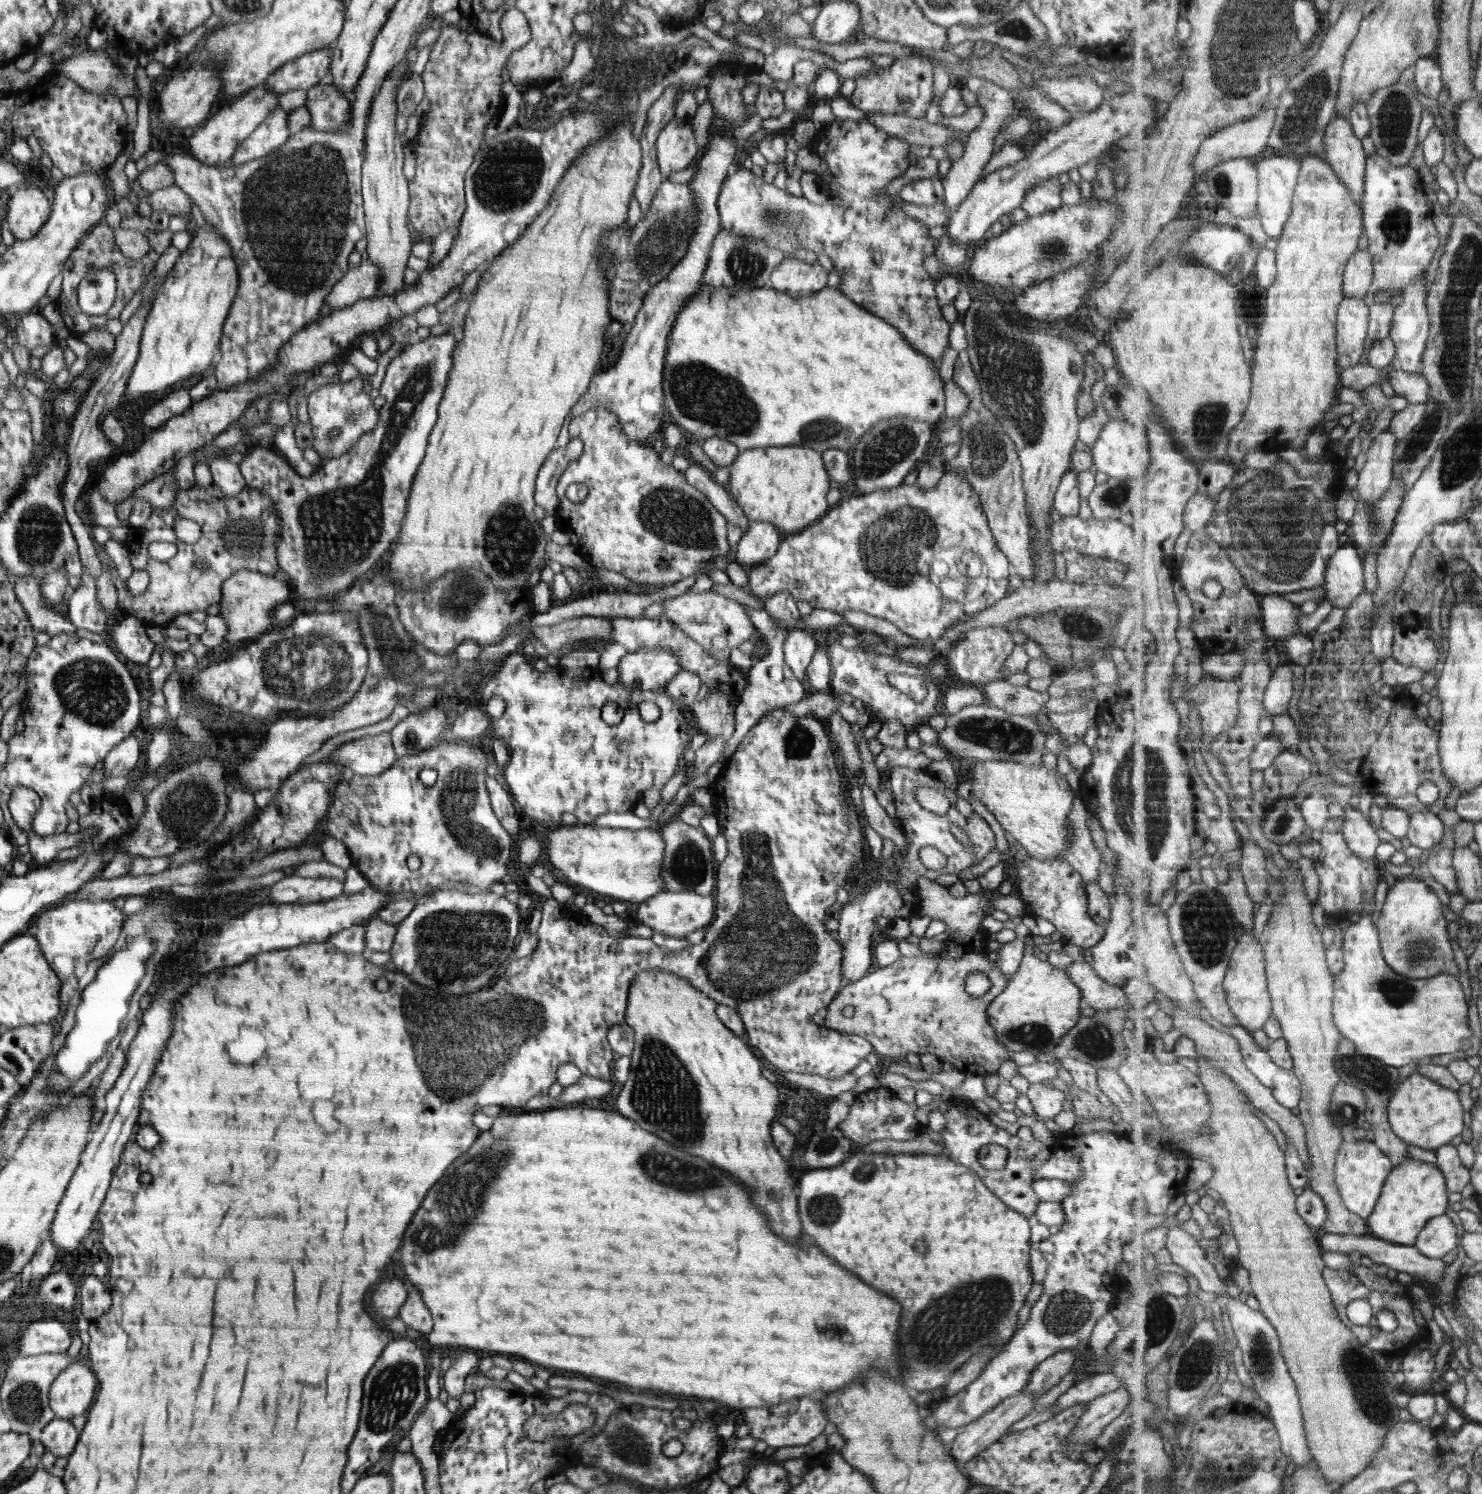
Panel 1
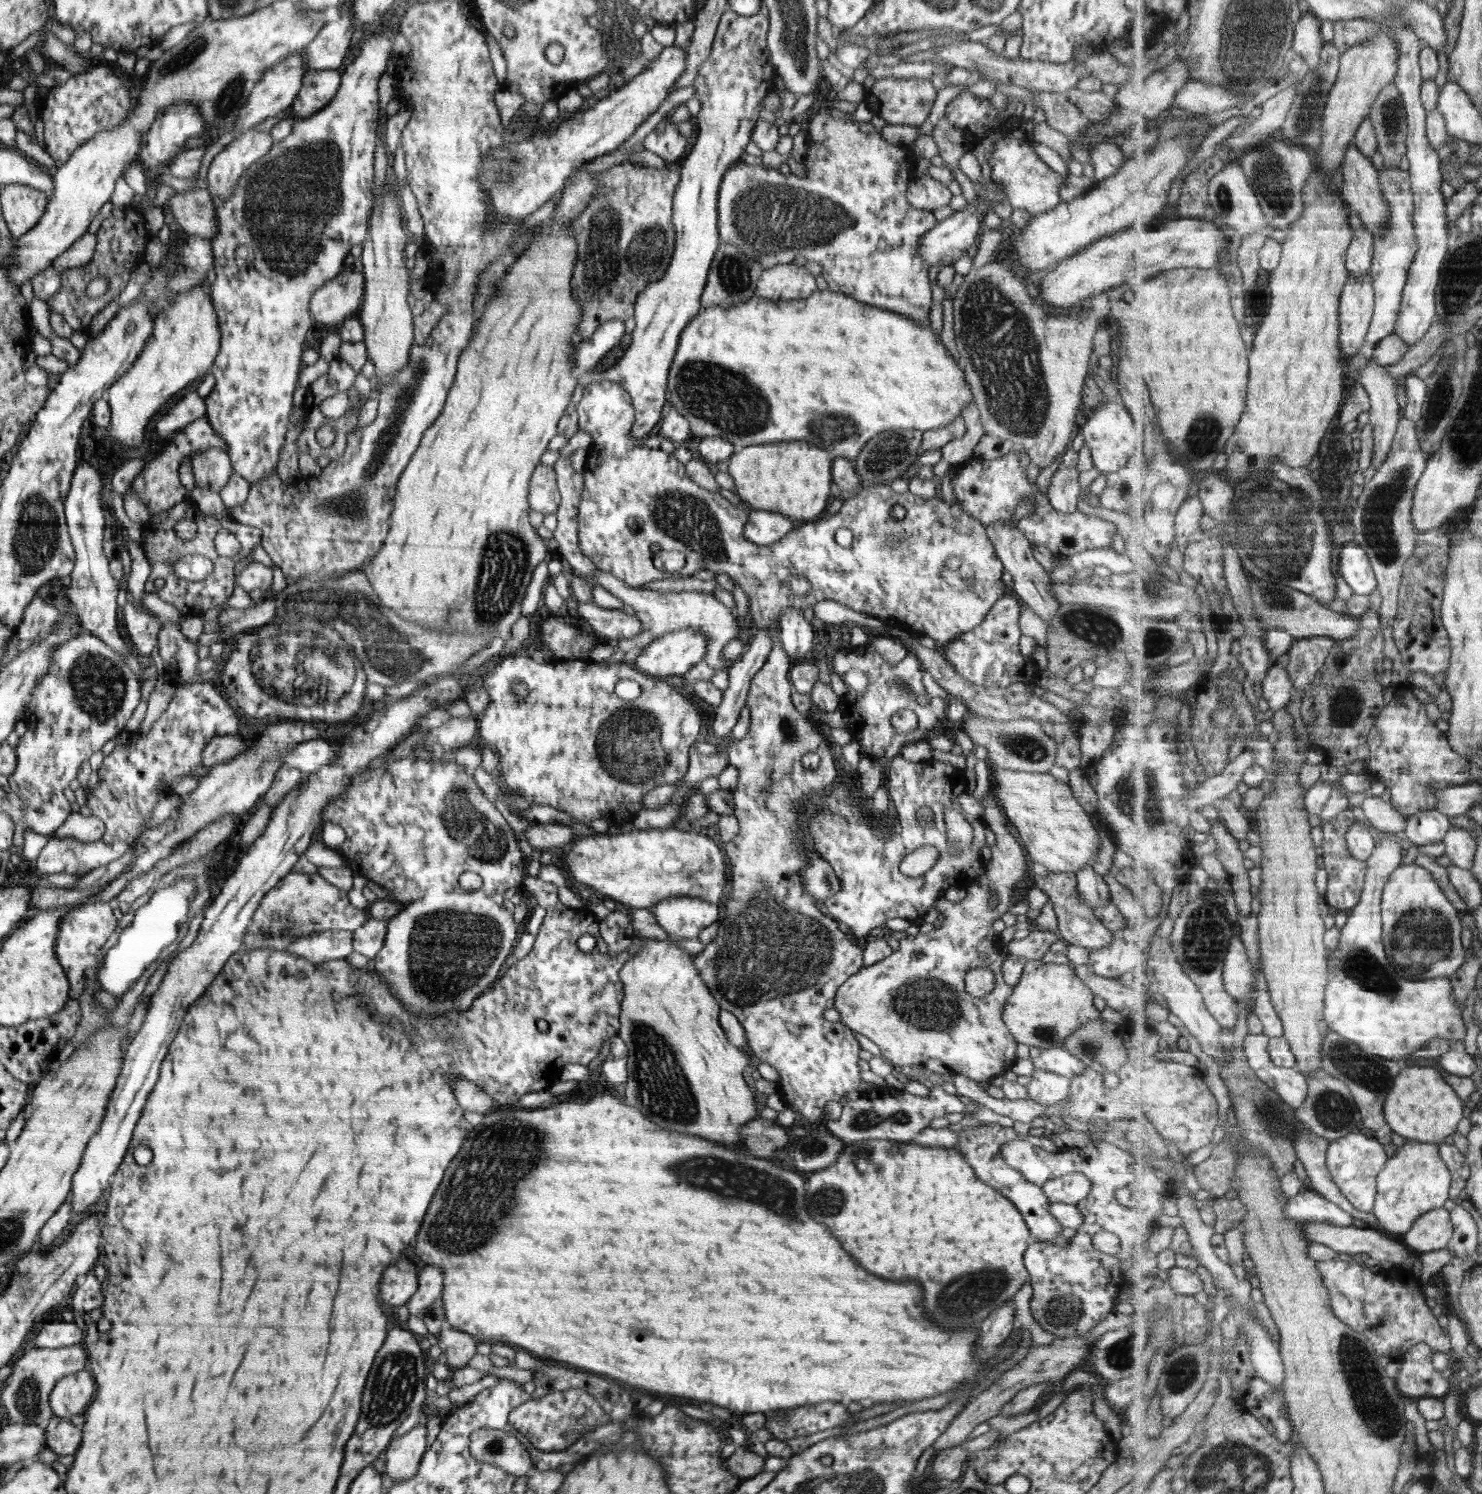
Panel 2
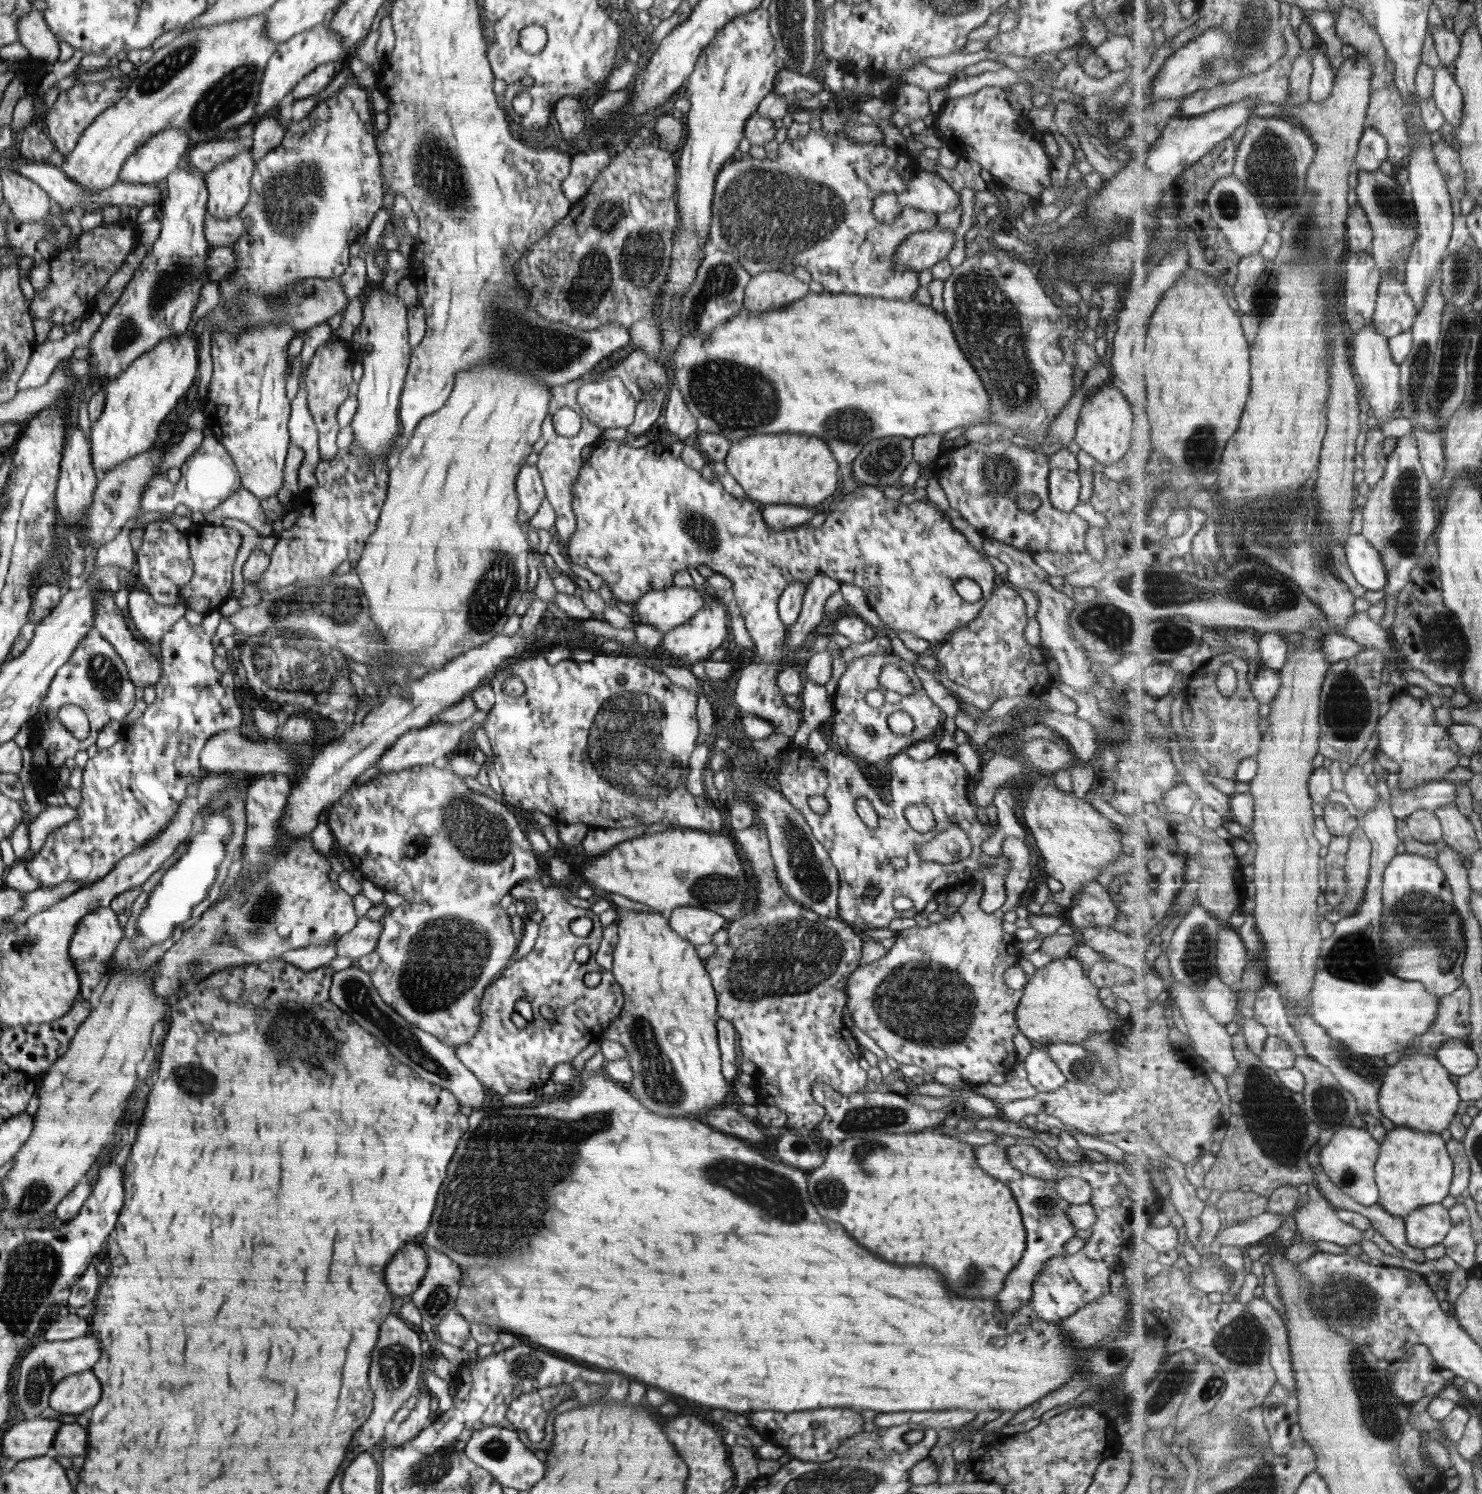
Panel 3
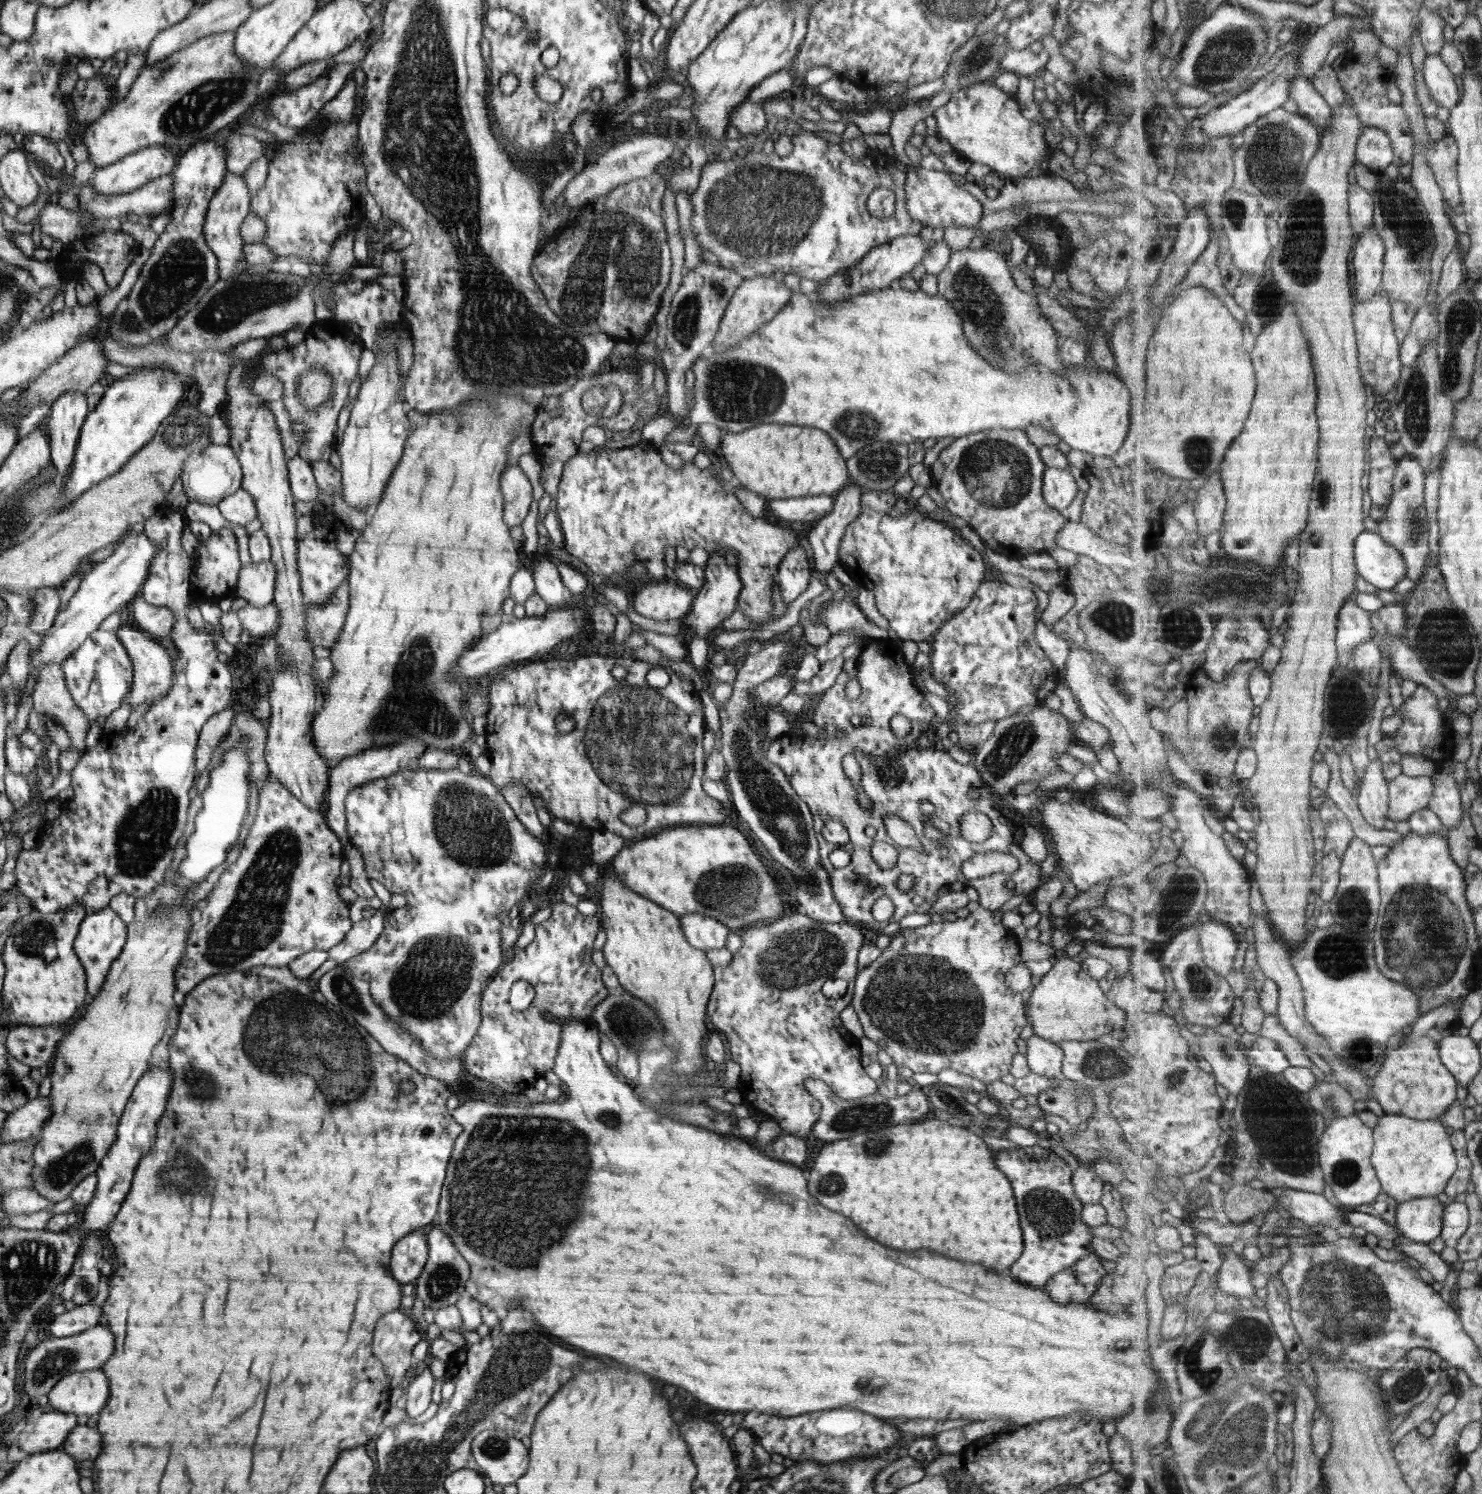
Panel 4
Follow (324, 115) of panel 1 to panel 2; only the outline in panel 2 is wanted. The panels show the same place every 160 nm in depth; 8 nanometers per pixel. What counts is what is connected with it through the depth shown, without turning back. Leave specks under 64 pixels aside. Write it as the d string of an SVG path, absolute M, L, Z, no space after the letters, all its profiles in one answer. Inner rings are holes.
M341 70L306 72L298 98L291 106L294 118L319 113L337 93L341 84Z

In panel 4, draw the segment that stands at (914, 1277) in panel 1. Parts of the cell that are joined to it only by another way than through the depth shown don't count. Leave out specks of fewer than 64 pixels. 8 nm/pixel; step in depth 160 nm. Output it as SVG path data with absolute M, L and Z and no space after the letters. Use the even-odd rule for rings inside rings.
M930 1116L921 1121L904 1122L904 1124L900 1122L900 1124L892 1124L887 1129L880 1129L878 1132L866 1132L849 1139L838 1139L826 1143L818 1152L816 1160L814 1160L814 1166L812 1166L810 1178L808 1178L808 1188L810 1188L810 1194L822 1206L850 1218L856 1226L860 1226L862 1232L866 1232L870 1238L874 1238L880 1244L886 1244L886 1246L896 1248L896 1250L930 1248L930 1250L936 1250L936 1252L948 1252L948 1258L972 1260L976 1264L984 1264L986 1268L990 1268L994 1272L1002 1272L1002 1270L1010 1268L1020 1258L1024 1249L1023 1230L1019 1221L1013 1188L1002 1173L997 1167L994 1152L986 1145L981 1136L974 1134L966 1127L954 1126L940 1119L931 1119Z

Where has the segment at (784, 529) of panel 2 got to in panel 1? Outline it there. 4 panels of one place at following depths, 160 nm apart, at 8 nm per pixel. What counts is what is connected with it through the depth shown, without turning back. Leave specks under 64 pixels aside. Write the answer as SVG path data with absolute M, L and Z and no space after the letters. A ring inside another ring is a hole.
M749 519L748 528L736 546L736 562L746 568L770 560L779 548L780 534L772 523Z

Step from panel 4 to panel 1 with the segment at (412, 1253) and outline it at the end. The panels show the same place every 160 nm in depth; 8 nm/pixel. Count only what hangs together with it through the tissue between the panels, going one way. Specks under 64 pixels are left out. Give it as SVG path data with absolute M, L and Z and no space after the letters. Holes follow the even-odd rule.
M392 1278L388 1282L378 1284L376 1292L372 1294L374 1310L382 1316L396 1316L398 1308L402 1308L409 1292L406 1292L408 1284L404 1284L398 1278Z

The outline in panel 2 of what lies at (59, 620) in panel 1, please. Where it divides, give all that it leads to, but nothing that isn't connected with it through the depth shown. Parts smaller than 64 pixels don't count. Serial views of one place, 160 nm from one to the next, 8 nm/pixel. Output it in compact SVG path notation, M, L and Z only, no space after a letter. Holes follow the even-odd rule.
M36 595L24 611L23 622L19 624L16 632L17 638L33 642L35 638L52 628L59 618L60 614L56 608Z

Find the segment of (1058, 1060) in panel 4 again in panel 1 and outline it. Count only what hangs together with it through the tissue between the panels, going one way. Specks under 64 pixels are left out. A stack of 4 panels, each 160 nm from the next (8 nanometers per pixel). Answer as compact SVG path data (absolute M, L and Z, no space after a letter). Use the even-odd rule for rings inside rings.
M1051 1082L1030 1083L1026 1092L1030 1102L1038 1115L1038 1120L1044 1122L1047 1118L1054 1118L1064 1104L1065 1088L1061 1084L1052 1087Z

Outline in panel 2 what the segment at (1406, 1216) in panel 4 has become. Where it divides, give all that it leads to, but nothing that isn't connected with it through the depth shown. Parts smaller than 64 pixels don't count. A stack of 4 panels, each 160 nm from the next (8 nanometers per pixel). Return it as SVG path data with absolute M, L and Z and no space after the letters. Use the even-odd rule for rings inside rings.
M1439 1208L1422 1216L1403 1240L1418 1253L1425 1253L1450 1248L1454 1238L1453 1211Z

